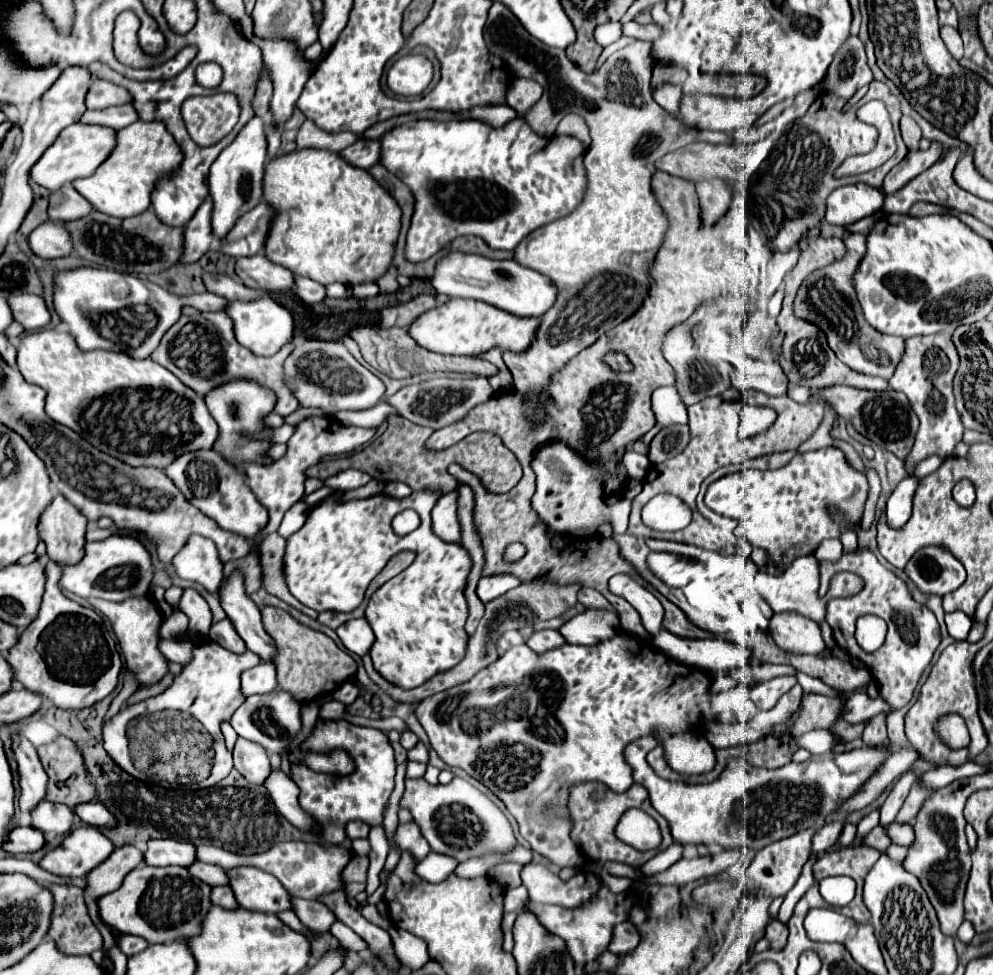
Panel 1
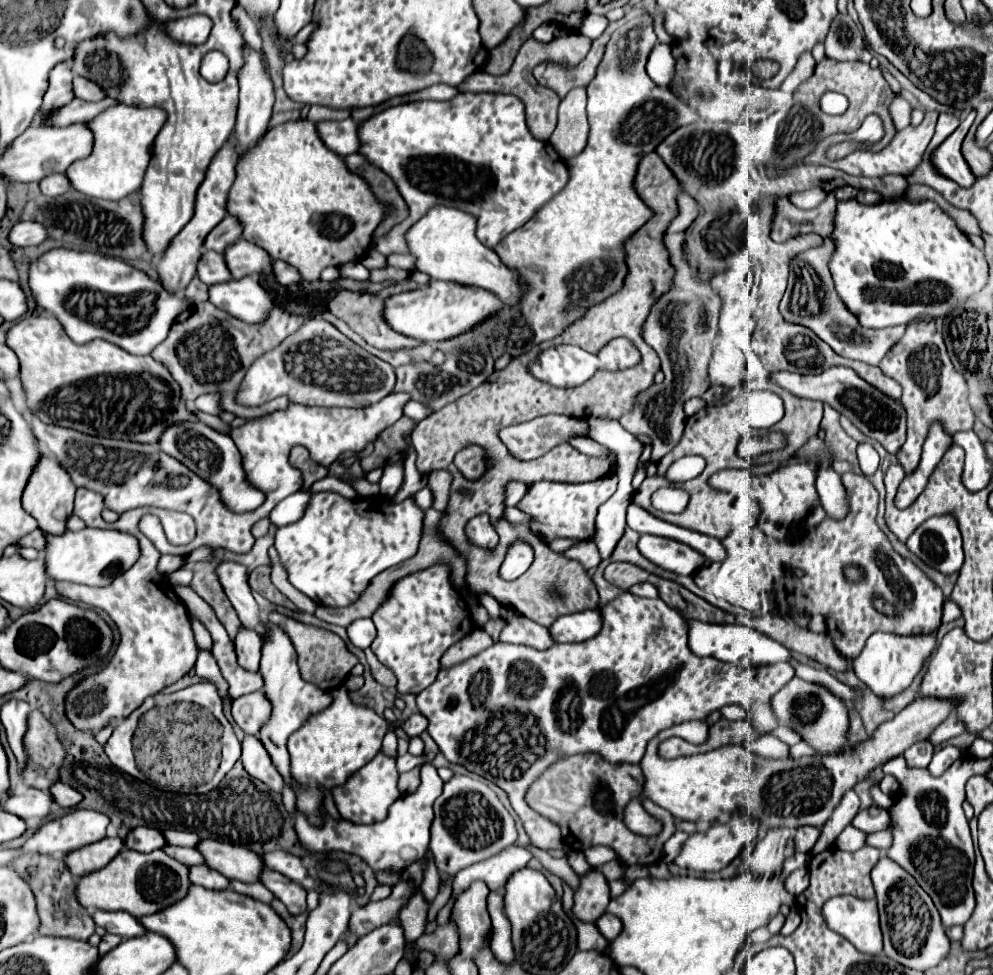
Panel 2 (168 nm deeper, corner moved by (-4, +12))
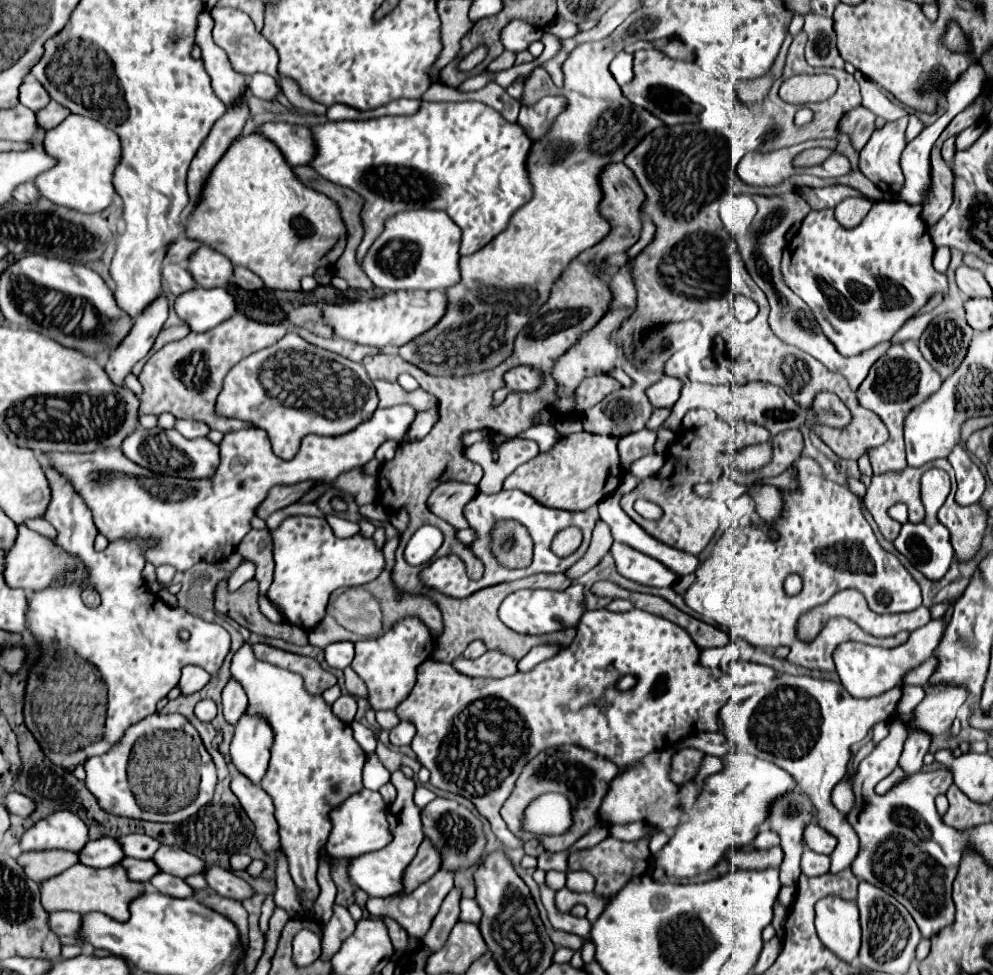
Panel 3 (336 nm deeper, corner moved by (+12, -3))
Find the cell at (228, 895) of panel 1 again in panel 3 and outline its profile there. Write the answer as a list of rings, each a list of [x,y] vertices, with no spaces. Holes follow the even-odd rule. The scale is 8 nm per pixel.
[[[160,873],[160,875],[154,875],[150,879],[150,883],[164,895],[170,895],[170,897],[194,897],[194,889],[184,881],[184,879],[176,879],[168,873]]]

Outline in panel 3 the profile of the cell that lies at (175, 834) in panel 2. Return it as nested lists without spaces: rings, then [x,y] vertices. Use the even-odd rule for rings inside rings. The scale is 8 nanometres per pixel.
[[[124,835],[118,837],[126,857],[136,857],[136,859],[152,859],[152,855],[158,851],[160,843],[148,835]]]

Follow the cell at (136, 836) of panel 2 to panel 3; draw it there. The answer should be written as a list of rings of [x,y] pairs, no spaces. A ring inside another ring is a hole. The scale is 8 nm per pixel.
[[[102,837],[96,841],[86,843],[86,847],[80,851],[80,863],[88,867],[114,867],[124,859],[124,849],[120,843],[112,837]]]

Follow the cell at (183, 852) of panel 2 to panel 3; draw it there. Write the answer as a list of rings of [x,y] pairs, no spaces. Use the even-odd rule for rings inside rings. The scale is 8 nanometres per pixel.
[[[124,859],[122,861],[124,867],[128,867],[128,875],[136,881],[142,881],[142,883],[148,883],[152,879],[152,875],[160,873],[160,867],[156,867],[156,863],[152,861],[142,861],[142,859]]]

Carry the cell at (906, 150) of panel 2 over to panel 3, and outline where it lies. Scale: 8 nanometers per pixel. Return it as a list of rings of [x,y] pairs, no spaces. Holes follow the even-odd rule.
[[[908,115],[898,119],[898,121],[892,121],[888,123],[884,129],[876,129],[874,135],[870,137],[870,141],[866,143],[866,147],[860,151],[860,163],[858,163],[858,169],[874,183],[874,185],[884,185],[882,191],[892,191],[892,193],[898,193],[904,185],[904,175],[902,175],[902,169],[900,169],[900,155],[906,147],[906,139],[904,139],[904,133],[906,133],[906,127],[908,127]]]

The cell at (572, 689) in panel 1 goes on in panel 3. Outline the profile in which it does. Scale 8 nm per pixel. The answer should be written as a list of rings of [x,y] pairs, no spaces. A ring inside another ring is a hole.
[[[608,609],[588,611],[578,623],[574,641],[564,651],[548,661],[538,663],[526,673],[518,671],[502,679],[468,677],[456,671],[450,663],[438,663],[432,659],[424,661],[418,667],[416,687],[400,703],[400,707],[396,707],[396,715],[414,723],[416,737],[412,741],[412,751],[430,771],[430,783],[438,789],[470,799],[480,815],[490,821],[492,831],[502,845],[520,849],[524,843],[508,831],[498,811],[512,793],[512,787],[524,765],[530,763],[530,759],[534,759],[540,751],[562,745],[580,745],[624,769],[656,749],[680,743],[690,733],[720,733],[720,709],[730,699],[736,703],[756,693],[756,685],[738,687],[734,685],[732,675],[726,677],[720,671],[698,665],[698,653],[700,649],[690,635],[664,617],[650,615],[642,609],[632,609],[628,613],[612,613]],[[624,675],[634,675],[636,685],[628,691],[618,691],[616,683]]]

